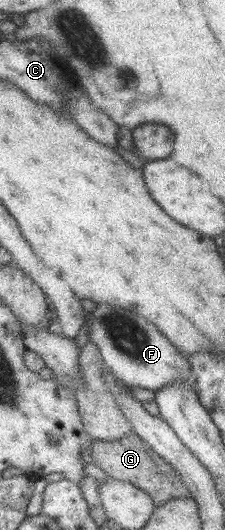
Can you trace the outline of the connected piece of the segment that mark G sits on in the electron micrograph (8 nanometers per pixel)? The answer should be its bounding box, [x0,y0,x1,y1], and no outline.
[90,432,189,506]

